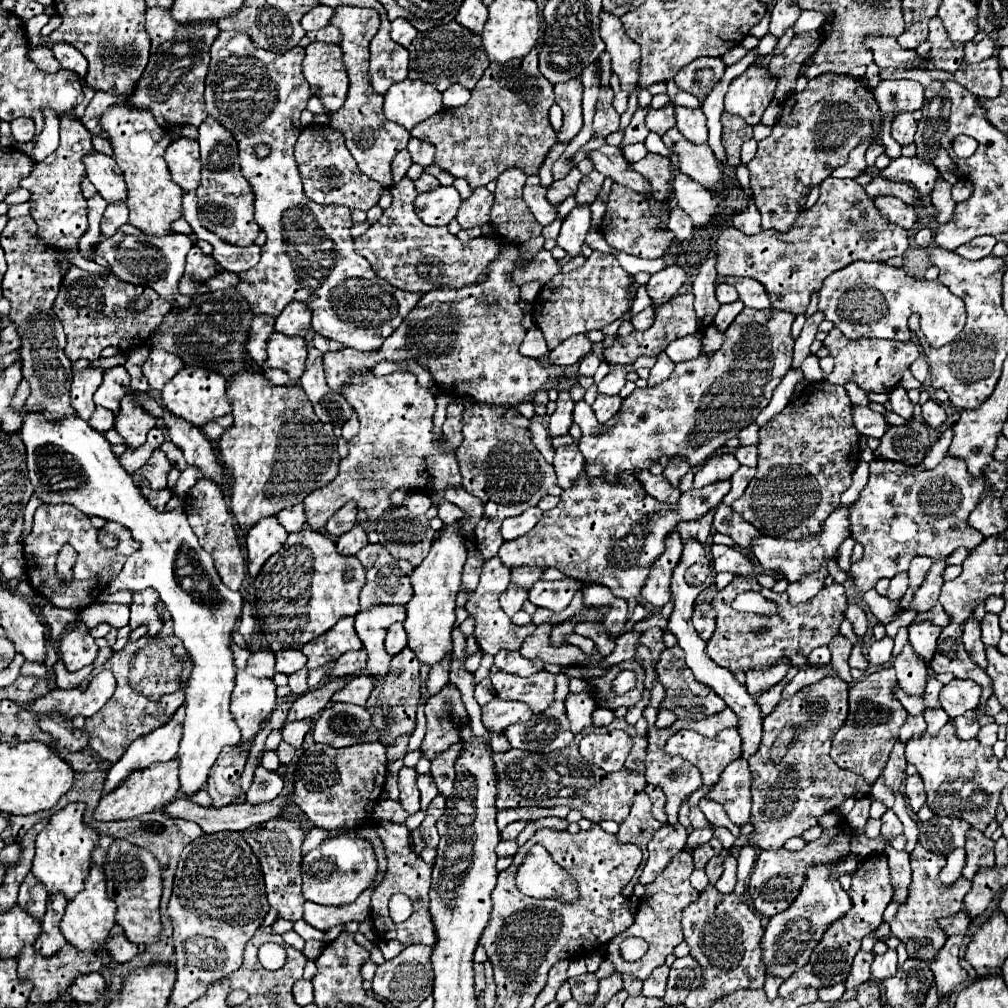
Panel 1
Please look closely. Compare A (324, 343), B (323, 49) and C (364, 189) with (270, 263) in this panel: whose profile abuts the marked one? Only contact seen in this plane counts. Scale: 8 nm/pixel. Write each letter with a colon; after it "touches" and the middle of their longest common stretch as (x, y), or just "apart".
A: touches (331, 339)
B: touches (304, 74)
C: touches (302, 184)

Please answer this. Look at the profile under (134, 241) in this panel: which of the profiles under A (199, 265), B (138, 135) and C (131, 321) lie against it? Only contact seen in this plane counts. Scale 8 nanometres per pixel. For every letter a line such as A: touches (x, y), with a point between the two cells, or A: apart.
A: touches (186, 258)
B: touches (146, 234)
C: touches (154, 291)

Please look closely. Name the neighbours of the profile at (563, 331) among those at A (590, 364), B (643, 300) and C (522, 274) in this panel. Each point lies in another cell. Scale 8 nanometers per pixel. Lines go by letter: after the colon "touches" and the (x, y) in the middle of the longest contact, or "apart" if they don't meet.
A: apart
B: touches (631, 306)
C: touches (552, 277)

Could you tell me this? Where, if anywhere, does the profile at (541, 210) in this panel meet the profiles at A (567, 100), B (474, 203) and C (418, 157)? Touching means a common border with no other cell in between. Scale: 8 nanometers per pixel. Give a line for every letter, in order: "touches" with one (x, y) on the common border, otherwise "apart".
A: apart
B: apart
C: apart

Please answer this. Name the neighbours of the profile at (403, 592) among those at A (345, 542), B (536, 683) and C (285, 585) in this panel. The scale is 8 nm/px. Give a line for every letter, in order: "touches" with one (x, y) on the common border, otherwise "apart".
A: touches (362, 548)
B: apart
C: touches (365, 580)

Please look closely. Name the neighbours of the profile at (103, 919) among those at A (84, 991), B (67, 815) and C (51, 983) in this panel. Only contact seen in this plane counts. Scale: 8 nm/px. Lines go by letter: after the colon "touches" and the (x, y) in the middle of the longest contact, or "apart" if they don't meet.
A: apart
B: touches (83, 883)
C: touches (82, 949)

